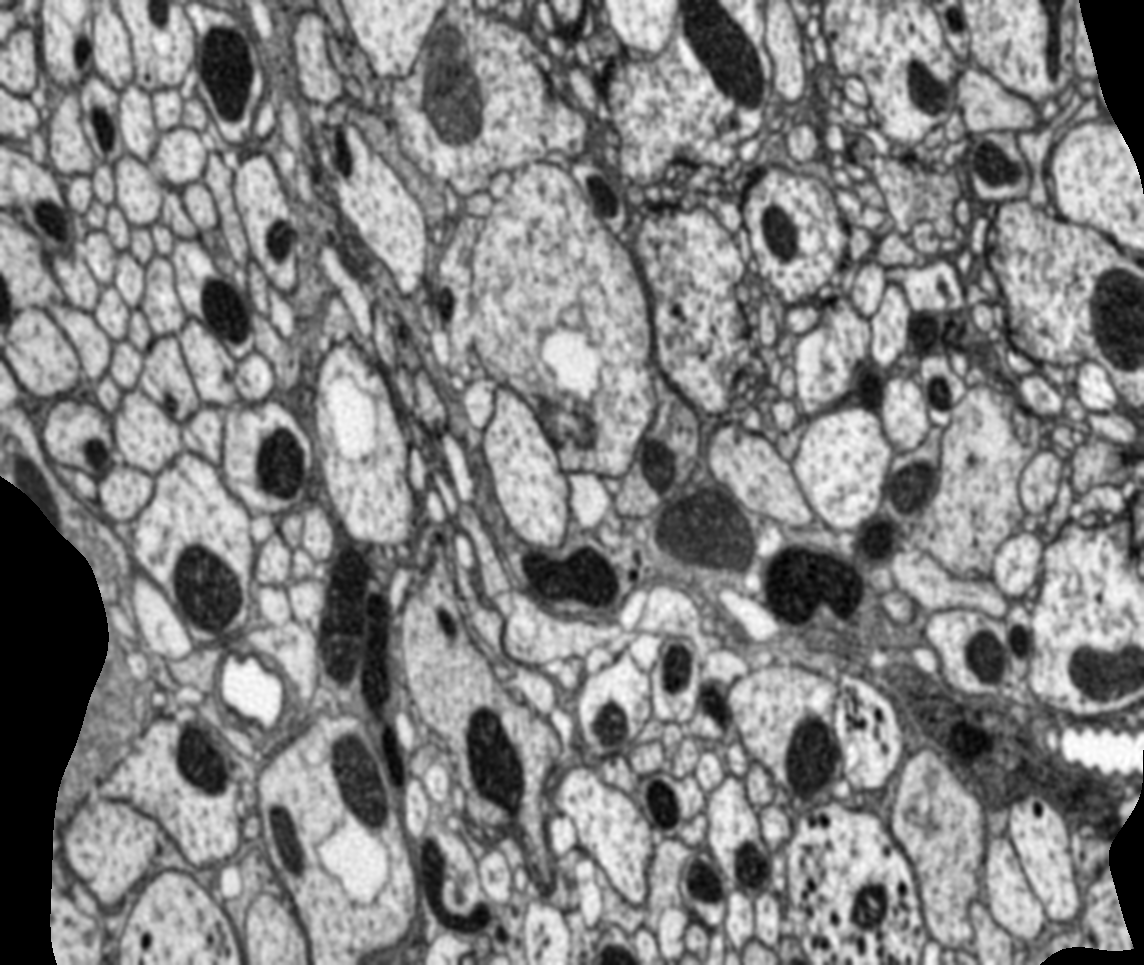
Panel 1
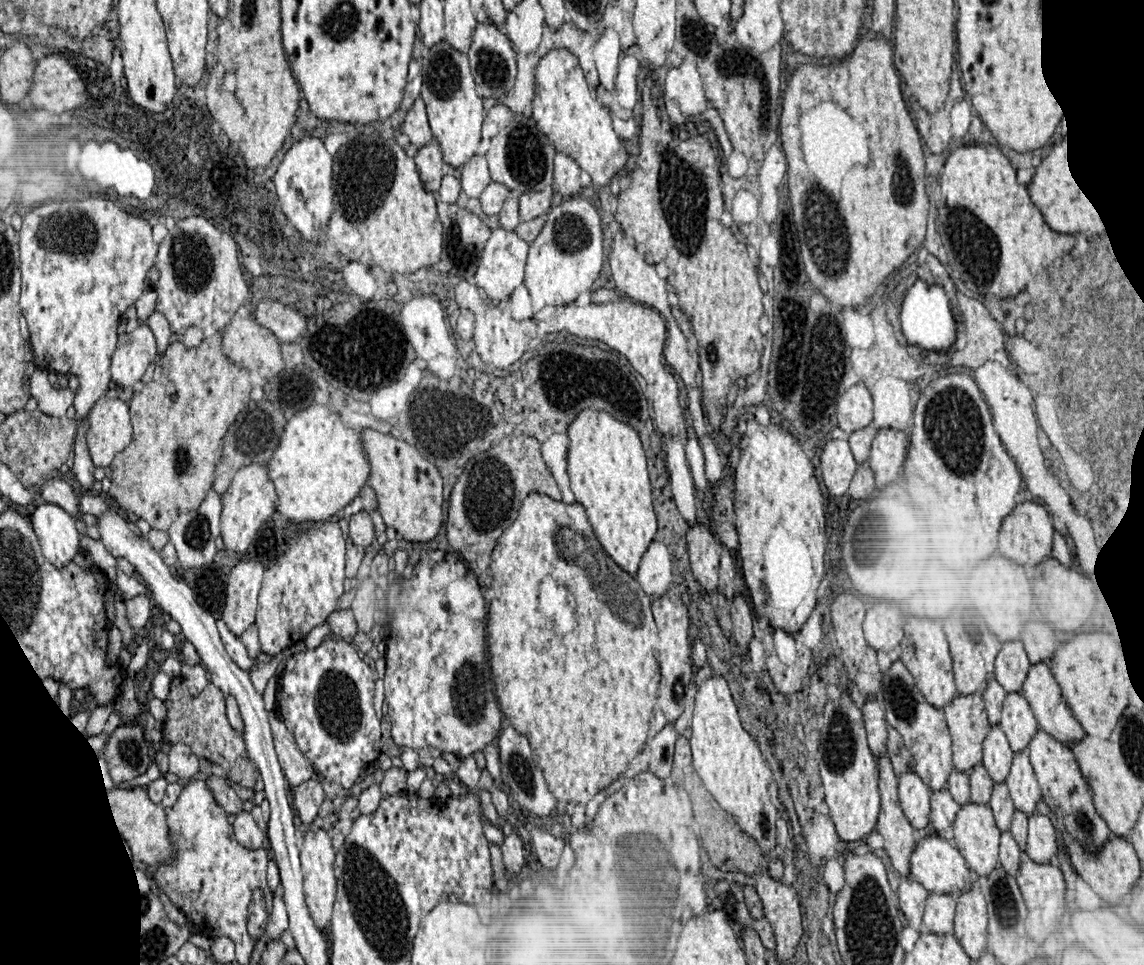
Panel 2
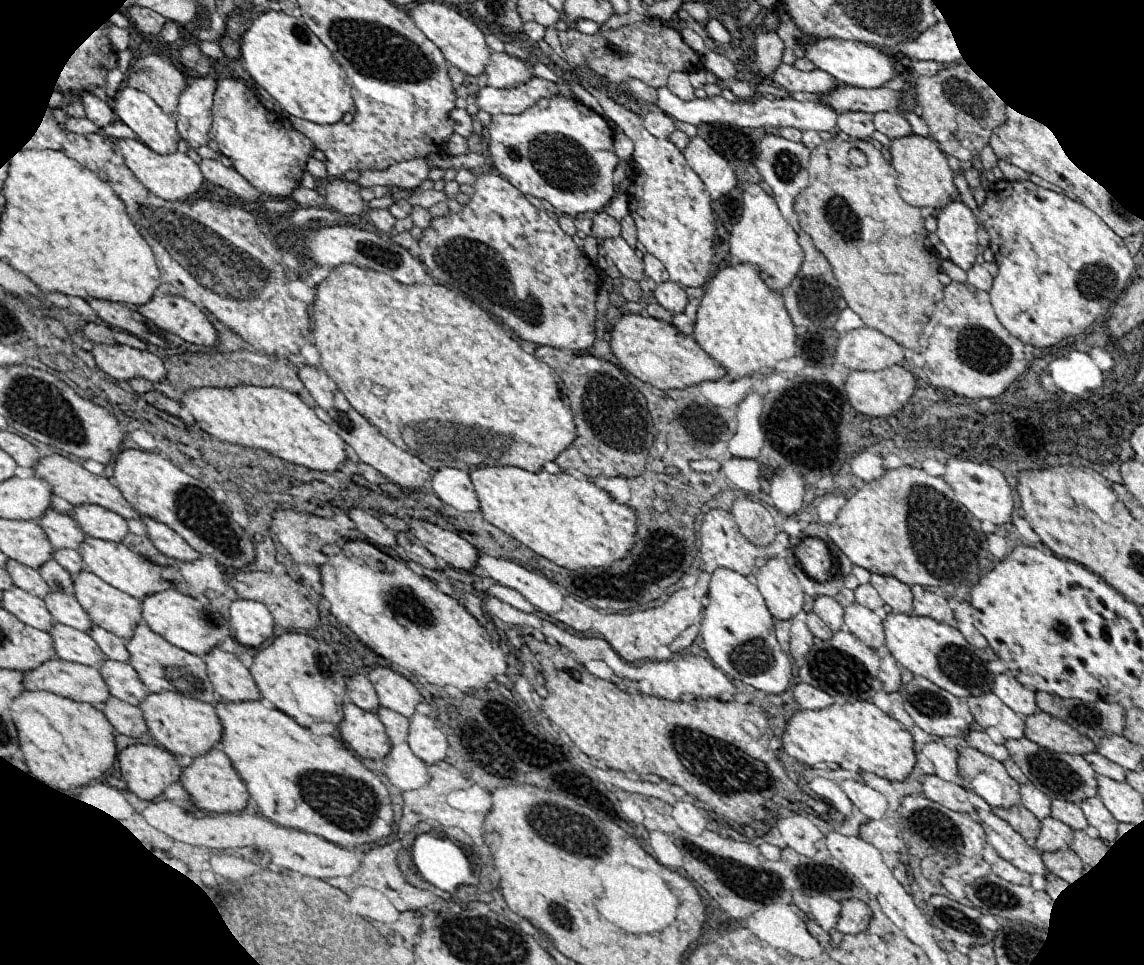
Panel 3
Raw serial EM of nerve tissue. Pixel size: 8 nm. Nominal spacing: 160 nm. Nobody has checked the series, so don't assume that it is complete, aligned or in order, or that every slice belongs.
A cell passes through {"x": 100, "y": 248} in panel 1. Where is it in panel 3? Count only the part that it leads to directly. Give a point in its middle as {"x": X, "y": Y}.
{"x": 27, "y": 609}

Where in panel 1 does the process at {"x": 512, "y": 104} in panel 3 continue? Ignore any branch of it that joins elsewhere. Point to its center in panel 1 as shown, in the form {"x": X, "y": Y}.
{"x": 856, "y": 213}

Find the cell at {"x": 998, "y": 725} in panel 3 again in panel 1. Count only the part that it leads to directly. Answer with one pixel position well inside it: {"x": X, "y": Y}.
{"x": 738, "y": 925}

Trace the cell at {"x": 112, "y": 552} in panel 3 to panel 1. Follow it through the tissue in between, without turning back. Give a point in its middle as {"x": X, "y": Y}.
{"x": 213, "y": 300}

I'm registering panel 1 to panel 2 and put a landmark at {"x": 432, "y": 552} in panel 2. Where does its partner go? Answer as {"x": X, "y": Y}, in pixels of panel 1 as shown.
{"x": 703, "y": 397}

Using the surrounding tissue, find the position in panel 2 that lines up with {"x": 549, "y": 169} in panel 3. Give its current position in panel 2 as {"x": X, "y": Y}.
{"x": 355, "y": 710}

